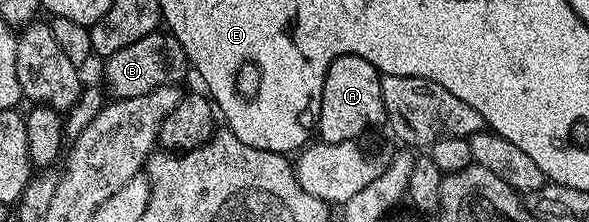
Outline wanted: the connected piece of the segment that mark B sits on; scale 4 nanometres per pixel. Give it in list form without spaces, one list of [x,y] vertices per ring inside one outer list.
[[[171,32],[142,36],[142,40],[137,40],[126,48],[118,48],[118,52],[103,59],[102,65],[105,82],[103,85],[113,99],[146,96],[146,92],[154,92],[154,88],[183,83],[184,73],[189,73],[190,70],[186,52]]]

